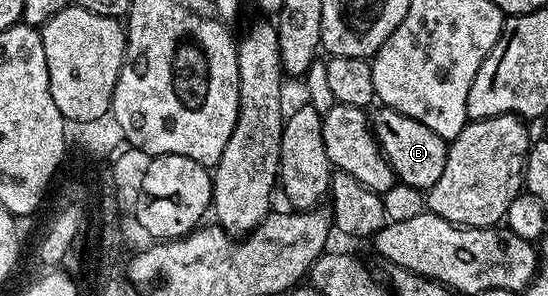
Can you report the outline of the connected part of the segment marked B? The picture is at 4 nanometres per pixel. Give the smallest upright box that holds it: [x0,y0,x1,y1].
[372,108,447,192]

